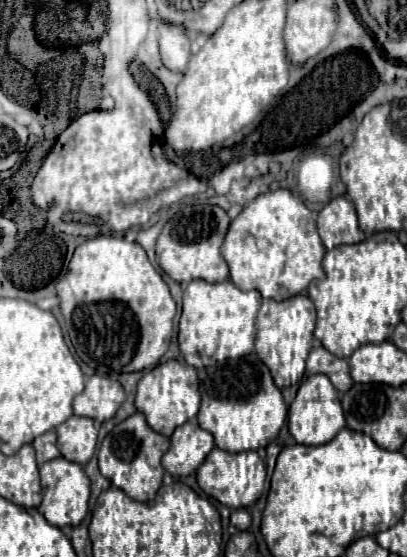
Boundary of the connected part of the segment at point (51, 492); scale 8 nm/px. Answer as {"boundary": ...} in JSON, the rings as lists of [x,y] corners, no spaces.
{"boundary":[[[63,456],[45,462],[41,468],[41,488],[43,488],[43,502],[39,506],[39,512],[45,516],[45,520],[57,528],[63,526],[77,526],[89,506],[89,478],[85,476],[83,468],[75,462],[65,460]]]}

